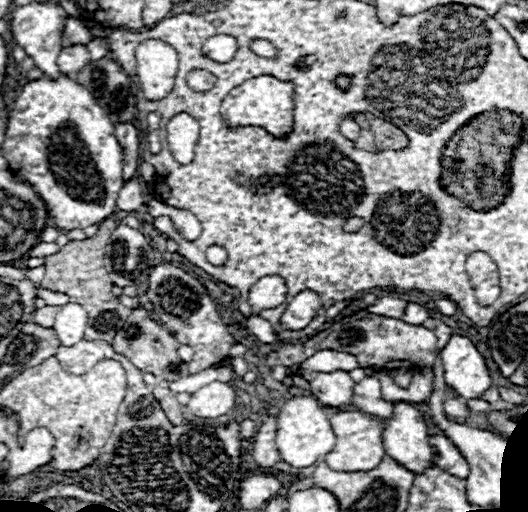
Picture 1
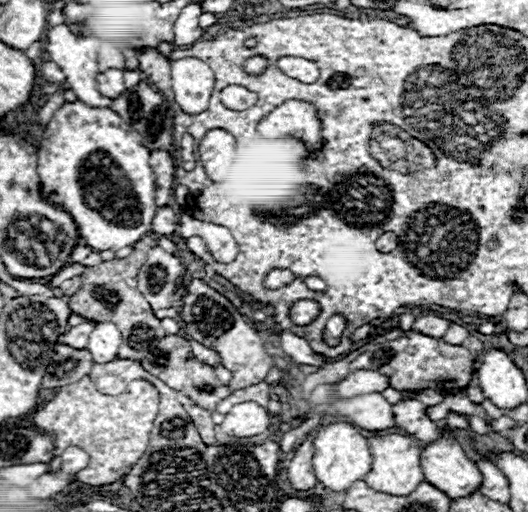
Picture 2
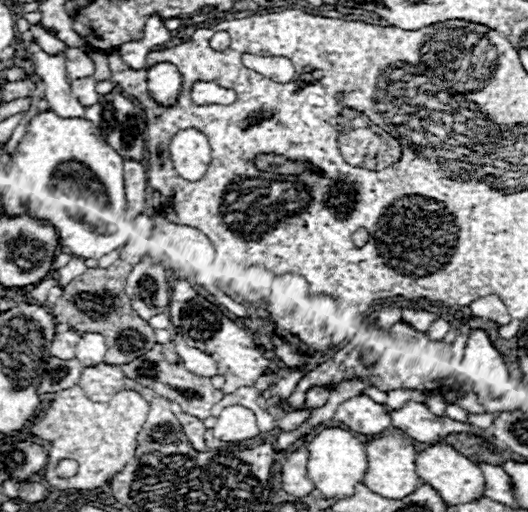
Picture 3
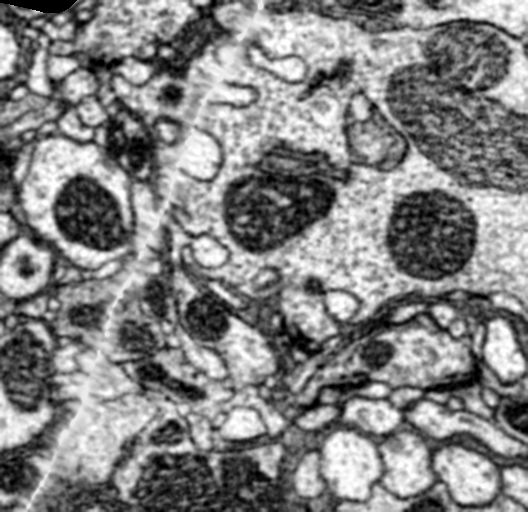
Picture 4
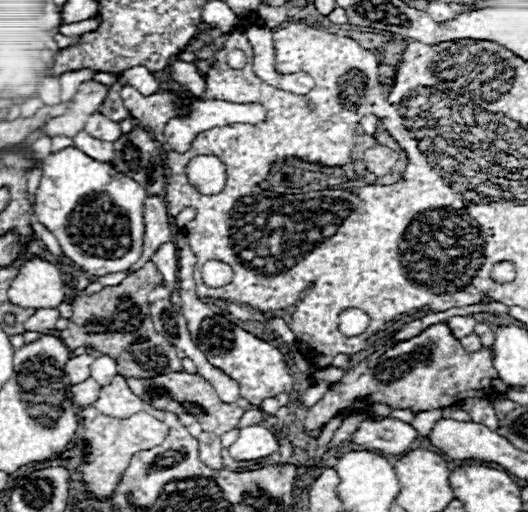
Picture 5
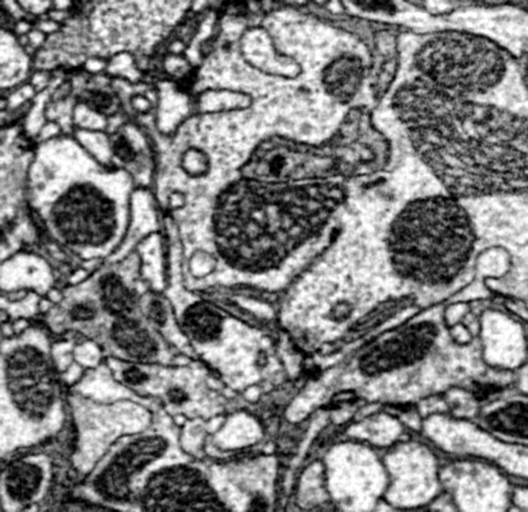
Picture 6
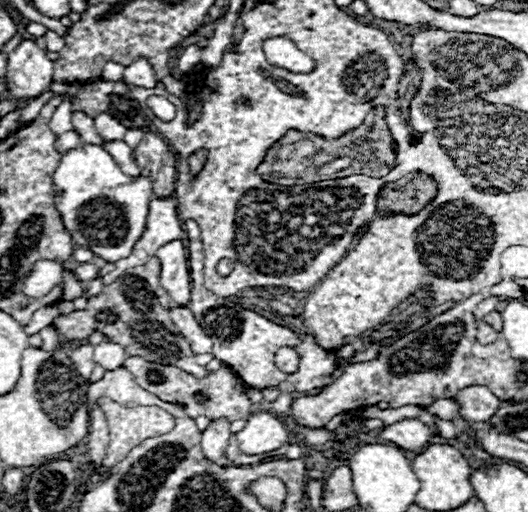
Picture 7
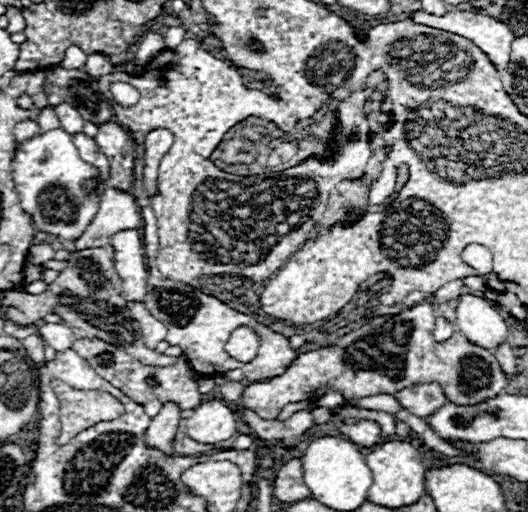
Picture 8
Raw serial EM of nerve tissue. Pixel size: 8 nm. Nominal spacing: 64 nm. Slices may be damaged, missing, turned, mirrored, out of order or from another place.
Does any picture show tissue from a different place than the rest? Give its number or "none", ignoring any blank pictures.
none

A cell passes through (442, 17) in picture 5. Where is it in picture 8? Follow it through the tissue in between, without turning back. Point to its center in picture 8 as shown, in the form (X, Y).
(433, 4)

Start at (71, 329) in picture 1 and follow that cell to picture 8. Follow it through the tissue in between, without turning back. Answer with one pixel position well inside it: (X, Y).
(59, 335)

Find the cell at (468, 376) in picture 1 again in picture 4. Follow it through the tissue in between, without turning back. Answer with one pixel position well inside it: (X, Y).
(502, 352)

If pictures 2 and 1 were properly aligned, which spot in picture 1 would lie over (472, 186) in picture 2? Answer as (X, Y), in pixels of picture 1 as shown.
(437, 168)

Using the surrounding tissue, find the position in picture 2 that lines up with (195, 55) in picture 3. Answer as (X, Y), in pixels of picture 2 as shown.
(225, 55)

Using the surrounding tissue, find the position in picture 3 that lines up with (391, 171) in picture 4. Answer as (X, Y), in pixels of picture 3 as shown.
(378, 172)

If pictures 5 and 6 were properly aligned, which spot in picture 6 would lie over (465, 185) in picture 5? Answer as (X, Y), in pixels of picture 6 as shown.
(454, 176)

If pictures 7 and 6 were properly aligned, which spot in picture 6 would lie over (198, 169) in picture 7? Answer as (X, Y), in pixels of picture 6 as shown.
(176, 167)

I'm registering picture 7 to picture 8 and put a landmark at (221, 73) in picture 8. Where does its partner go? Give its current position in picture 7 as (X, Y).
(259, 86)

